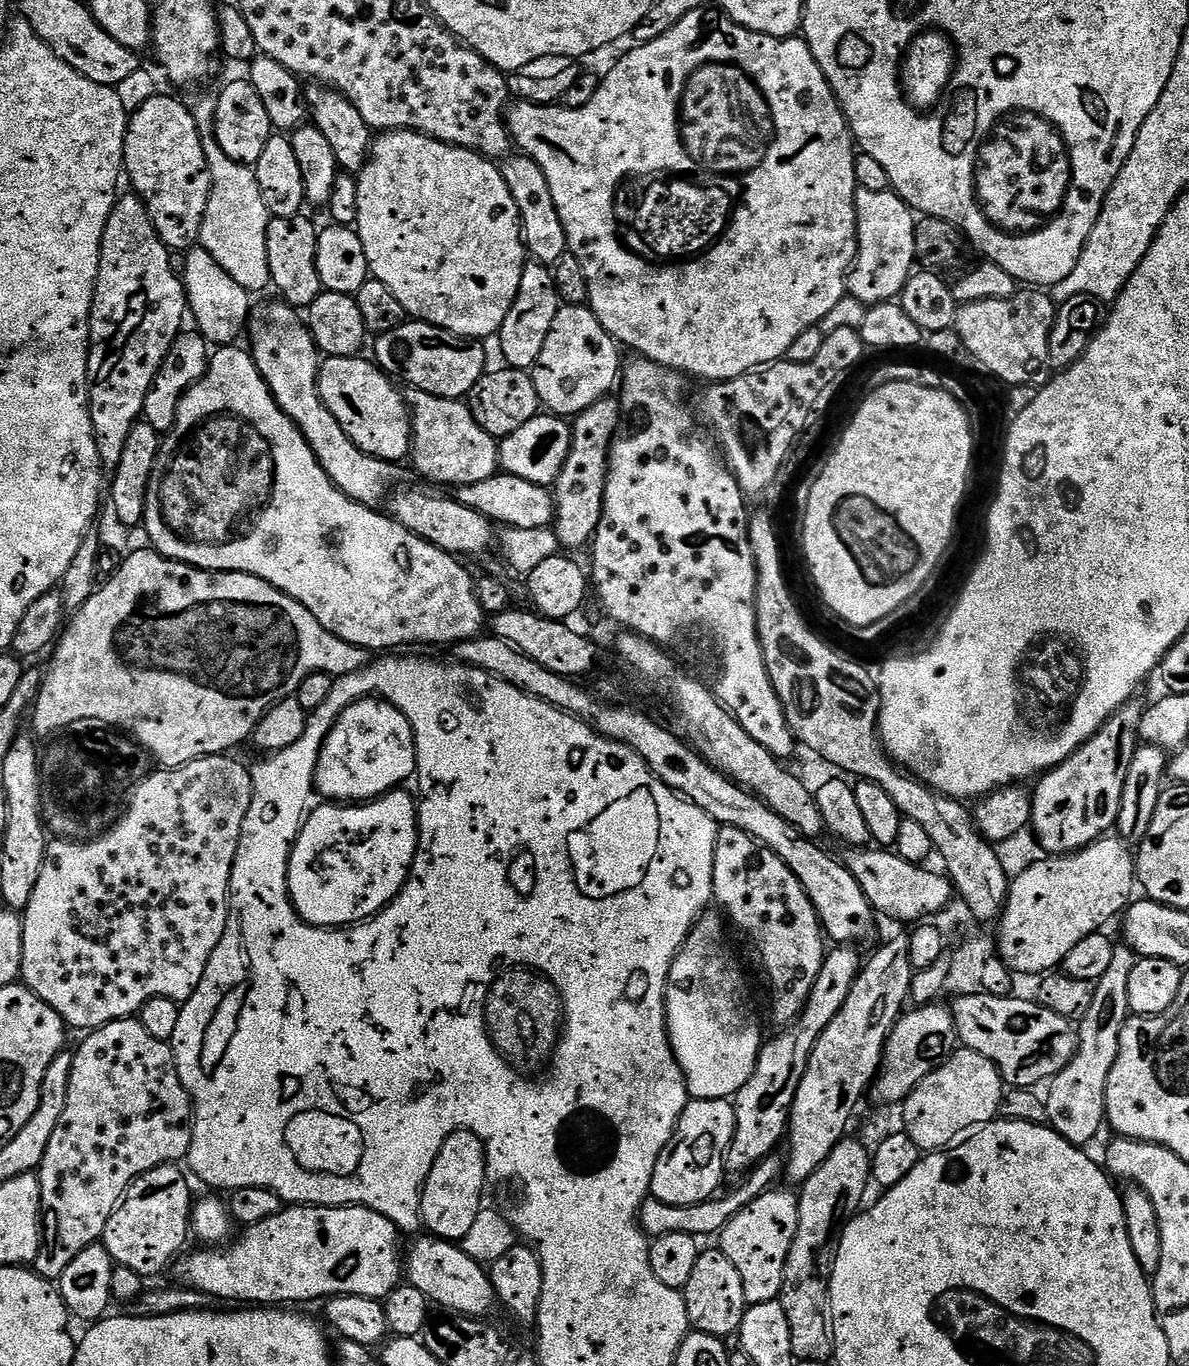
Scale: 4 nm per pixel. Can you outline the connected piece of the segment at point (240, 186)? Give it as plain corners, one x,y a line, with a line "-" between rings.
211,95
202,97
194,104
192,117
200,127
202,146
212,179
199,247
206,249
239,286
244,287
248,293
257,294
264,287
267,289
272,282
270,262
266,258
266,230
270,217
266,202
262,202
262,190
258,190
258,178
249,165
234,162
234,158
226,158
226,154
222,154
222,146
218,146
215,133
216,102

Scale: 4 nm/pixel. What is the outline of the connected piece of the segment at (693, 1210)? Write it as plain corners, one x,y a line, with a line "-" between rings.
773,1154
757,1164
747,1176
739,1181
740,1184
733,1192
725,1191
723,1194
717,1195
711,1200
695,1204
694,1206
670,1206
666,1202
649,1198
642,1202
640,1207
640,1229
643,1230
645,1236
655,1238
665,1236
666,1234
690,1234
697,1238
703,1236
715,1237
723,1232
728,1223
733,1220
739,1212
746,1206
750,1206
750,1202
754,1202
758,1197
764,1195
773,1187
772,1184
779,1176
783,1177
786,1172
786,1164
783,1159
779,1160
779,1155

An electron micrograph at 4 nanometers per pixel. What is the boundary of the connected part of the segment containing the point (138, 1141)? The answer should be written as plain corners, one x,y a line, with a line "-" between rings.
129,1018
115,1020
106,1026
89,1031
88,1036
80,1044
80,1049
75,1049
72,1057
72,1069
70,1070
70,1094
66,1094
66,1110
62,1110
62,1119
58,1126
54,1126
54,1135
50,1138
50,1146
46,1146
46,1154
42,1158
38,1175
40,1177
40,1253
34,1261
34,1270
44,1280
59,1281
62,1270
86,1250
86,1246
97,1243
103,1237
106,1230
106,1222
114,1215
120,1203
124,1200
128,1187
142,1174
154,1170
163,1164
179,1165
185,1159
190,1150
192,1141
192,1100
187,1090
182,1086
178,1078
176,1060
172,1057
172,1049
167,1043
158,1038
153,1038
146,1031
146,1026
140,1024
139,1019

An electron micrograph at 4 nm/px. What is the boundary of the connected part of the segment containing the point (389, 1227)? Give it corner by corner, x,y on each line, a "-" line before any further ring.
284,1206
274,1218
266,1218
266,1222
247,1225
245,1236
237,1235
231,1242
223,1246
204,1246
199,1250
201,1252
192,1252
188,1257
175,1265
176,1272
180,1275
179,1283
181,1285
193,1288
199,1292
205,1292
207,1296
212,1297
213,1301
233,1300
236,1306
300,1306
307,1300
320,1300
325,1298
335,1298
338,1296
357,1296
358,1298
370,1298
371,1300
384,1301
386,1297
400,1287
402,1283
402,1248
400,1252
401,1229
390,1222
382,1214
378,1214
369,1208
318,1208
315,1206

